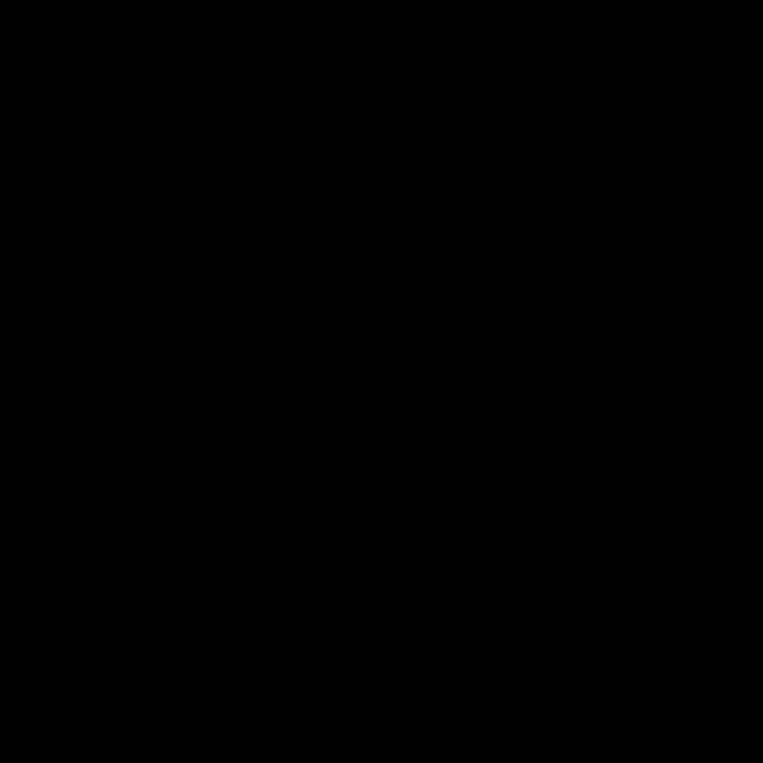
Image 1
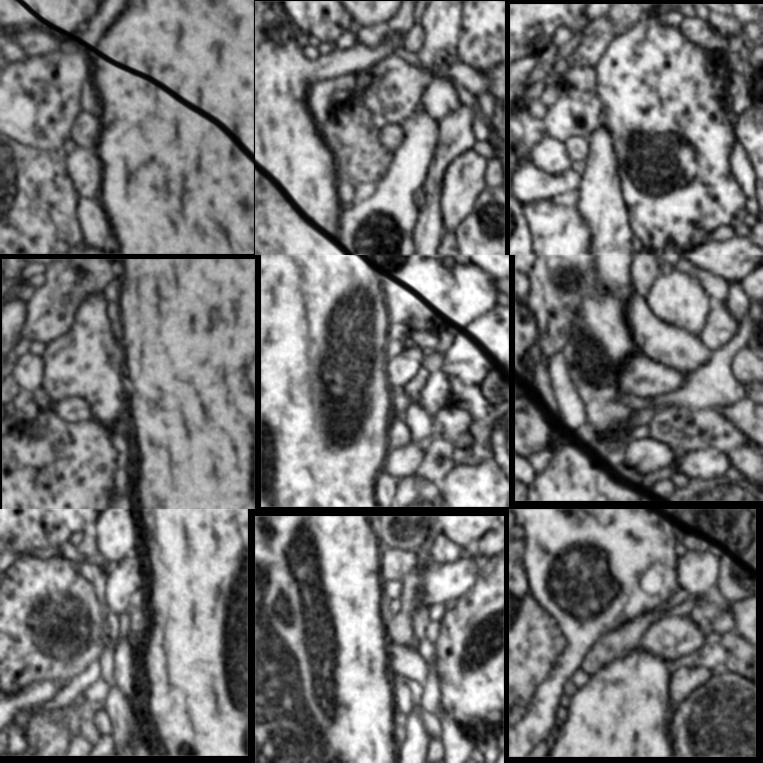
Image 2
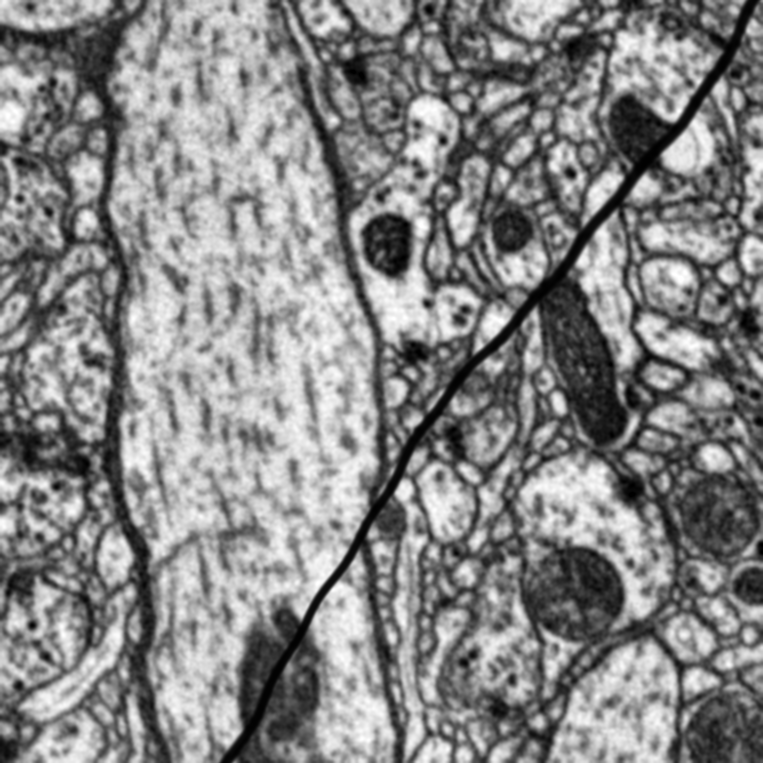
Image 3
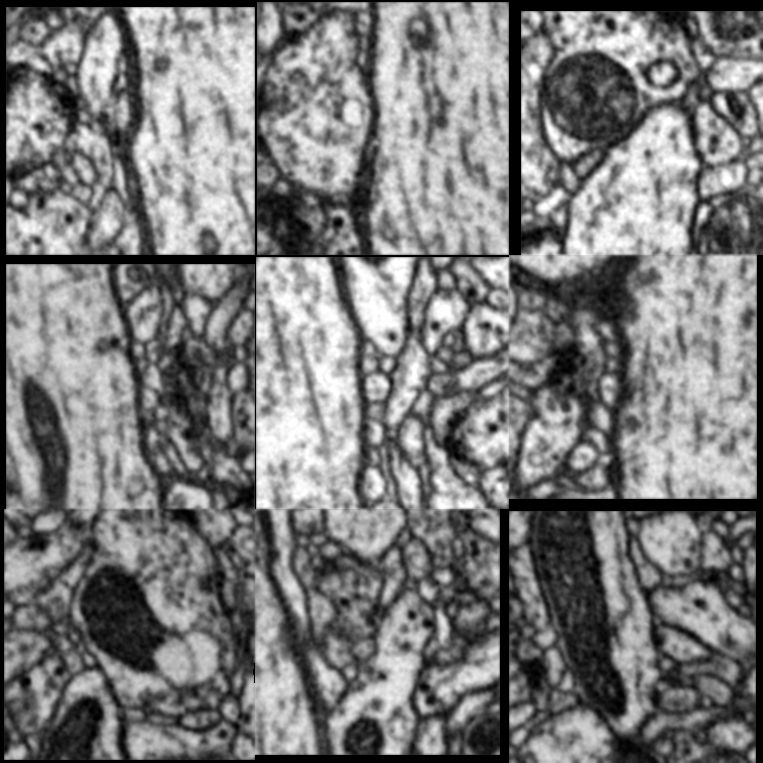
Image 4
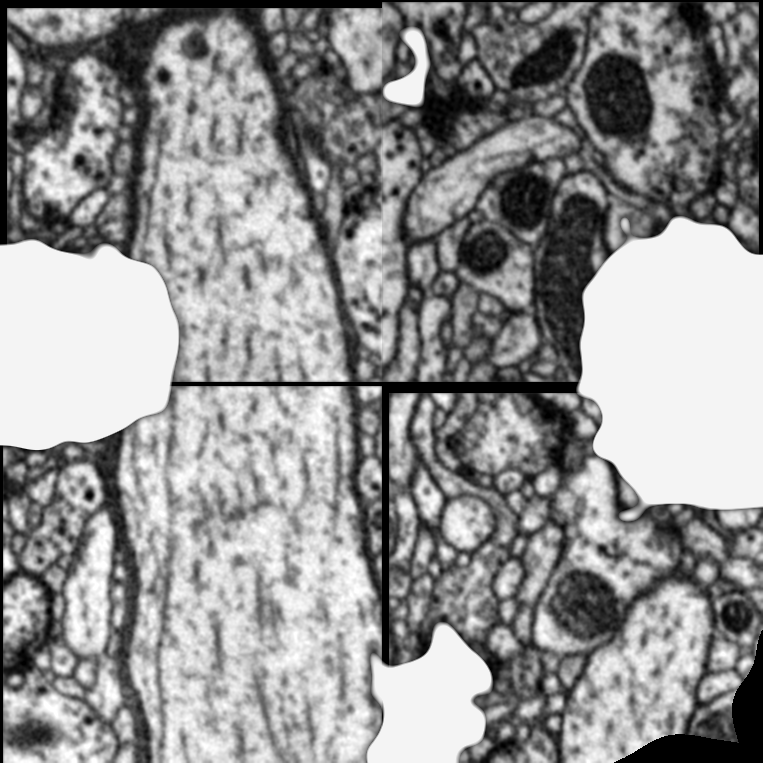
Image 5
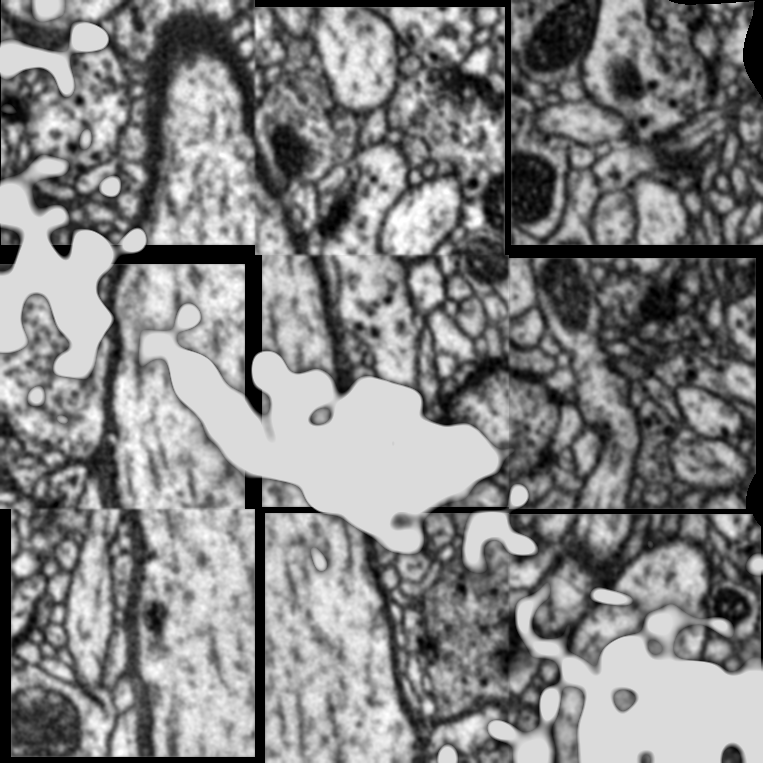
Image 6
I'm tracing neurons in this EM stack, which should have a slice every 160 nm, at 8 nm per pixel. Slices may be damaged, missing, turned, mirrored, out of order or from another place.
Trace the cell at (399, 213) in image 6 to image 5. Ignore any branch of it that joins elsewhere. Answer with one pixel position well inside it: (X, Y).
(448, 193)

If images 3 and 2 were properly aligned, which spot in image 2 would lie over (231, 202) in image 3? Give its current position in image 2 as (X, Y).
(231, 189)

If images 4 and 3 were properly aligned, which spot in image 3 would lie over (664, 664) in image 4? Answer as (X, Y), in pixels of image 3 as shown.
(661, 401)

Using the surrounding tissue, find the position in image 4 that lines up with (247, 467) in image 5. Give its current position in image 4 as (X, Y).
(501, 210)

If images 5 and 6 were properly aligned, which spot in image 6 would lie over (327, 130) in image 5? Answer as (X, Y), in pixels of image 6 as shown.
(317, 130)

